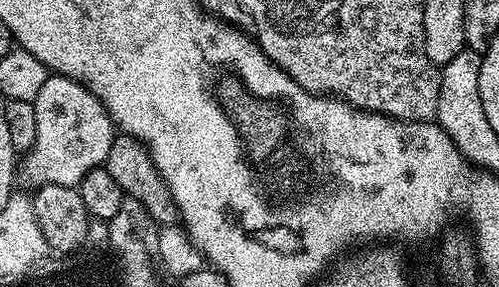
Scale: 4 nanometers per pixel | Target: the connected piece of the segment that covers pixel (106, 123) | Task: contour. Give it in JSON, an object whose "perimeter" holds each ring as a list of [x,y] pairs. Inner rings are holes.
{"perimeter":[[[48,74],[33,102],[37,113],[37,141],[22,156],[22,178],[24,175],[35,189],[44,185],[78,187],[85,173],[106,164],[109,145],[117,134],[115,124],[92,91],[63,75]]]}

